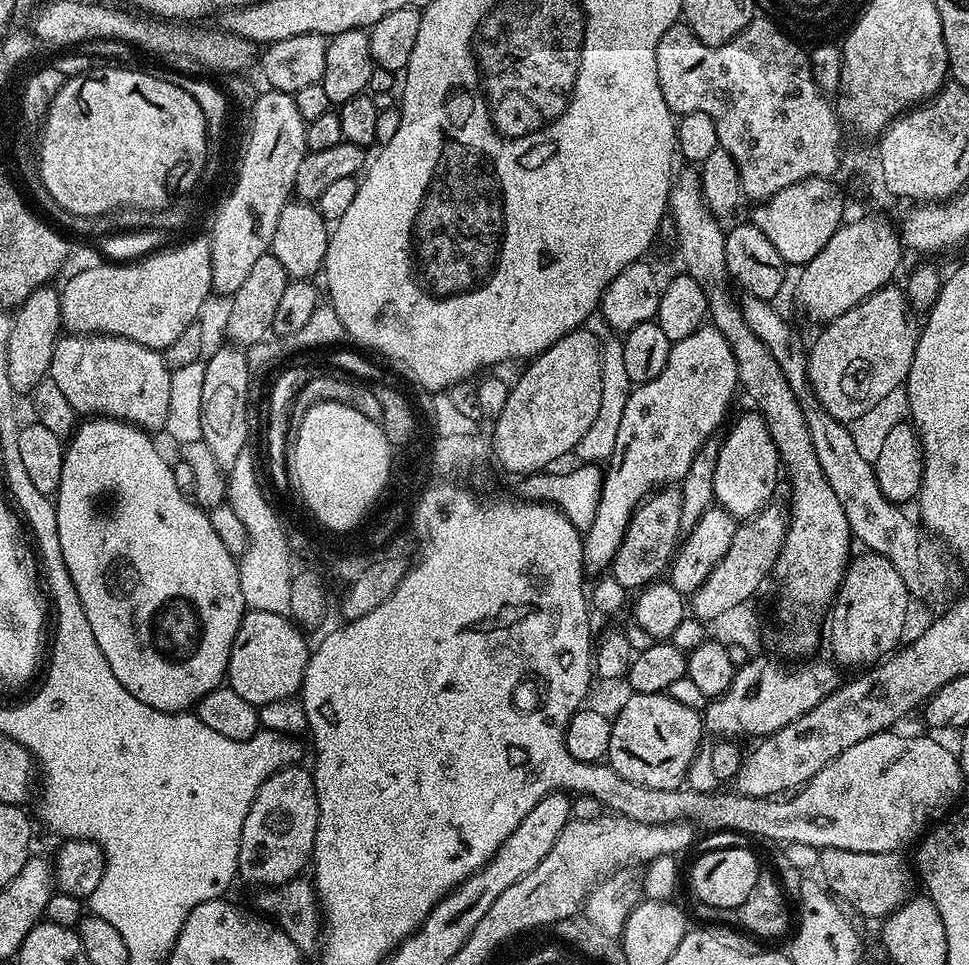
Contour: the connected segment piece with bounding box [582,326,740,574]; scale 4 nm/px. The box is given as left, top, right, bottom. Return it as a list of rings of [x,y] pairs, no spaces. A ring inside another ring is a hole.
[[[702,326],[694,330],[692,336],[673,343],[670,358],[666,358],[666,370],[662,370],[658,378],[633,387],[622,413],[622,422],[619,423],[613,454],[607,459],[603,469],[604,485],[601,488],[601,501],[598,502],[594,522],[582,536],[584,567],[589,573],[603,573],[611,565],[614,554],[618,552],[618,546],[622,546],[626,526],[642,500],[651,496],[661,486],[676,486],[684,479],[686,470],[690,470],[690,462],[694,462],[703,444],[709,443],[710,437],[713,437],[710,435],[727,414],[728,403],[731,402],[732,395],[738,392],[739,382],[738,366],[734,350],[730,350],[730,342],[717,328]]]

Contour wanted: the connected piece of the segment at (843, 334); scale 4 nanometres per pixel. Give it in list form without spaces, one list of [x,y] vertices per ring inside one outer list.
[[[885,286],[873,296],[868,296],[846,314],[828,321],[819,329],[816,341],[808,348],[808,377],[810,386],[816,392],[818,402],[836,420],[853,422],[872,412],[896,387],[908,378],[910,362],[914,362],[914,350],[918,335],[918,324],[912,321],[914,315],[905,289]]]

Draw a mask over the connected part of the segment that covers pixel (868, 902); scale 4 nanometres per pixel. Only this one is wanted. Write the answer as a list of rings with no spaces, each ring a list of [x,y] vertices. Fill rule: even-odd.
[[[826,847],[819,854],[818,872],[825,887],[837,899],[848,902],[864,916],[880,920],[901,907],[911,895],[914,872],[904,855],[901,851],[864,852]]]

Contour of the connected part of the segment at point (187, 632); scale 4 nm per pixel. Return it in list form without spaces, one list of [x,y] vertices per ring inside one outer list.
[[[88,418],[76,424],[64,450],[62,482],[54,497],[58,518],[58,546],[62,546],[62,562],[66,562],[70,582],[74,582],[74,590],[78,590],[78,602],[82,602],[86,622],[90,622],[90,630],[94,630],[94,642],[102,646],[102,654],[106,654],[106,662],[110,662],[110,670],[114,670],[114,678],[118,678],[118,682],[122,682],[122,686],[130,690],[130,694],[134,694],[138,702],[154,706],[154,710],[186,712],[206,694],[225,683],[230,650],[238,634],[238,626],[244,617],[246,605],[242,598],[237,557],[231,556],[226,546],[222,546],[222,538],[214,534],[214,526],[210,526],[208,512],[189,499],[174,483],[172,464],[164,461],[163,454],[156,449],[152,440],[155,439],[144,429],[136,428],[124,420]]]

